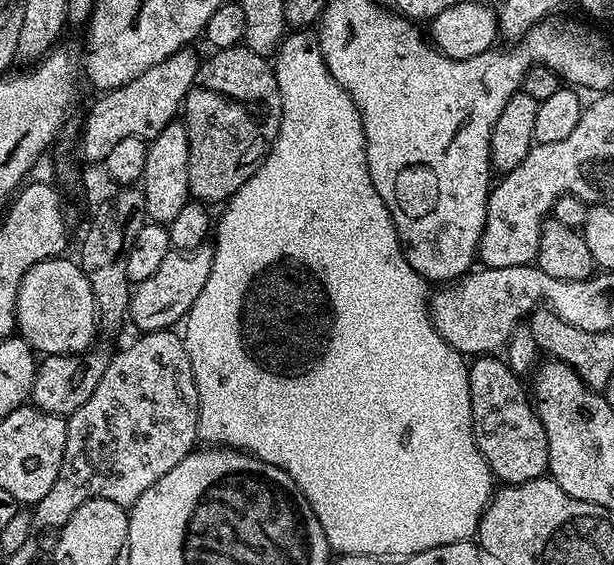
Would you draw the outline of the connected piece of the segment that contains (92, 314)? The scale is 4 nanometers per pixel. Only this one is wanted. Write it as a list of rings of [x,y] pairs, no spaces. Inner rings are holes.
[[[68,256],[47,258],[22,276],[16,297],[16,330],[40,356],[83,354],[95,343],[92,341],[98,335],[98,311],[90,280],[86,280],[79,261],[71,262]]]

